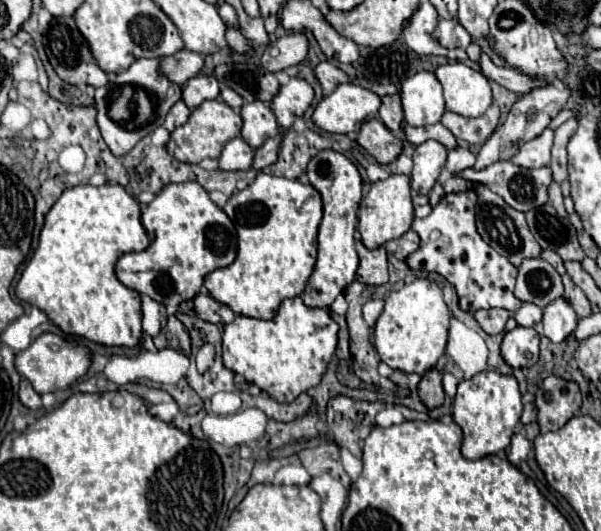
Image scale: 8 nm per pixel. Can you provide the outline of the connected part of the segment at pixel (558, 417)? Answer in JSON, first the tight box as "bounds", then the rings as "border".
{"bounds":[535,374,581,432],"border":[[[551,374],[541,382],[535,404],[539,408],[537,424],[541,432],[559,430],[569,418],[579,412],[581,390],[575,382]]]}

